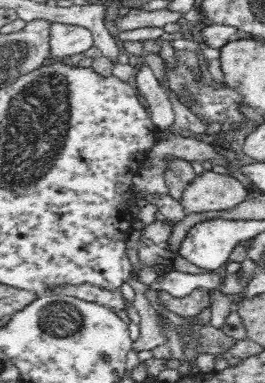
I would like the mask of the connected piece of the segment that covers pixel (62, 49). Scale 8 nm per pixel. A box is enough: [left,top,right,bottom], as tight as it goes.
[49,22,94,57]

